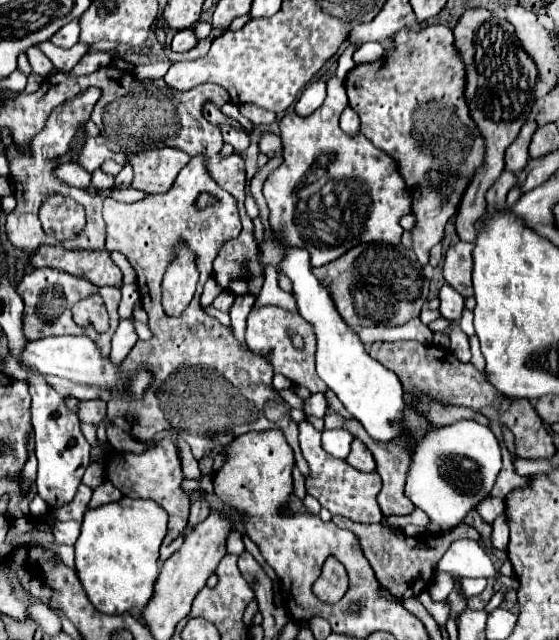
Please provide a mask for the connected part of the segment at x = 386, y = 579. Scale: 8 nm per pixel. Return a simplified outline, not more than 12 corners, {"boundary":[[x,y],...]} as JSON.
{"boundary":[[332,522],[358,536],[378,582],[398,600],[434,578],[438,548],[414,548],[384,524]]}

